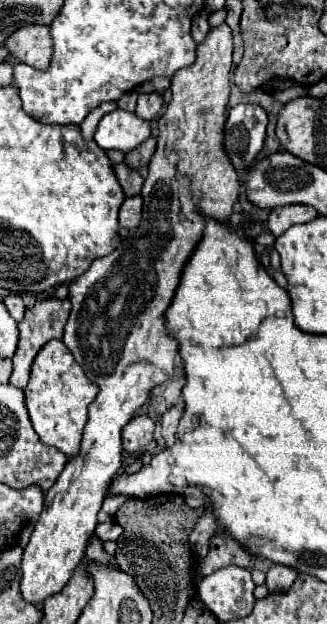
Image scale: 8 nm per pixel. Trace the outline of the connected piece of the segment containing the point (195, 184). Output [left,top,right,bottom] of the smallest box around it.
[20,22,238,604]

